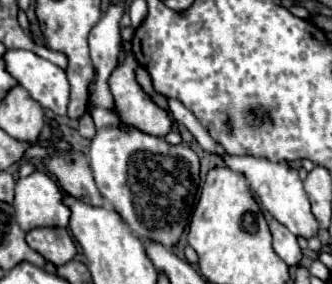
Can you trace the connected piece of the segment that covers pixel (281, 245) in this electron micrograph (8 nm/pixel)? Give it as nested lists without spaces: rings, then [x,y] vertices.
[[[263,211],[267,221],[269,221],[269,227],[271,227],[271,233],[273,233],[273,249],[275,253],[289,265],[289,267],[297,267],[299,261],[301,261],[301,249],[297,245],[297,237],[291,235],[287,231],[287,227],[283,227],[279,221],[275,221],[267,211]]]

